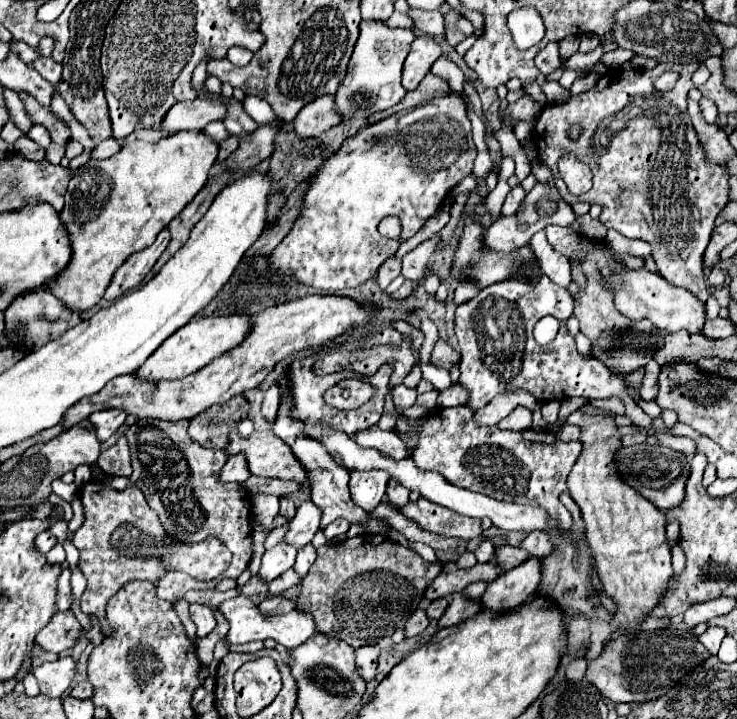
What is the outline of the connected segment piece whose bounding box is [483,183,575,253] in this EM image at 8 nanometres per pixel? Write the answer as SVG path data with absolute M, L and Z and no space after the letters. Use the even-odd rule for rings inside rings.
M537 183L521 203L519 211L511 217L499 217L483 235L483 251L495 251L495 253L511 253L517 251L519 247L525 247L531 237L545 229L547 225L571 225L575 221L575 213L571 205L567 205L559 191L555 187L547 187L543 183Z

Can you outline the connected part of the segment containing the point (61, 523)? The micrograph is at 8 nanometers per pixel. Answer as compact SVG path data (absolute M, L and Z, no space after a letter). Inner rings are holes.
M55 515L55 519L49 521L49 523L51 523L51 525L47 527L47 531L49 531L51 535L55 535L55 537L59 539L59 543L61 543L61 541L67 537L67 521Z

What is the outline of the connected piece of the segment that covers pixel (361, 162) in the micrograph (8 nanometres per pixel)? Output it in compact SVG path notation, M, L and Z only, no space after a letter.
M457 93L431 99L425 105L399 111L373 125L361 127L355 135L347 137L333 155L323 159L303 195L301 215L295 219L285 239L267 257L267 267L275 267L275 271L283 271L283 275L291 275L299 285L321 289L325 293L363 285L375 275L381 263L395 255L399 247L399 241L379 235L379 221L385 215L397 215L403 225L401 241L413 237L443 205L451 189L471 175L475 155L477 149L471 137L465 101Z

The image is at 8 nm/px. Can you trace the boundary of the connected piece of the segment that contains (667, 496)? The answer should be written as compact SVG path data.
M633 445L633 447L621 447L615 453L613 459L617 473L627 485L631 485L637 493L641 493L645 499L649 499L657 509L671 509L677 507L683 501L685 495L685 481L689 477L689 461L685 459L683 453L661 447L661 445Z

